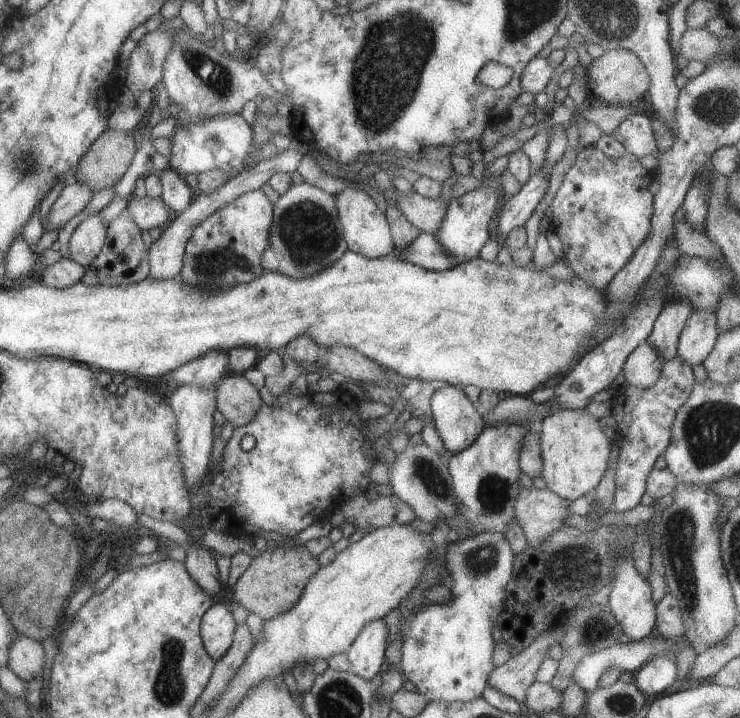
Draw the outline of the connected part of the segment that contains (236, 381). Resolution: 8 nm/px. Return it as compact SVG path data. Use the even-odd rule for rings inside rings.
M228 374L216 388L217 410L234 429L252 422L263 403L259 390L243 375Z

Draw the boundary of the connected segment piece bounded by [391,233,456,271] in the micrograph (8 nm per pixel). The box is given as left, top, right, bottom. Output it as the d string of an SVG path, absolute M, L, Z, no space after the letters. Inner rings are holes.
M421 233L410 246L400 252L395 250L391 256L430 271L444 271L456 266L456 260L440 246L436 236L429 233Z

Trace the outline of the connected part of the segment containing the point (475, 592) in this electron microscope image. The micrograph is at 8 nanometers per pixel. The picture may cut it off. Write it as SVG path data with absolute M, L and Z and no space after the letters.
M494 530L466 539L453 539L451 535L448 545L447 558L450 566L448 587L454 600L446 604L430 603L408 618L404 628L402 671L404 678L410 680L418 692L432 701L470 701L482 697L490 674L495 668L492 662L495 646L492 628L501 624L497 622L497 618L500 612L504 612L506 606L506 584L512 578L515 556L506 536Z

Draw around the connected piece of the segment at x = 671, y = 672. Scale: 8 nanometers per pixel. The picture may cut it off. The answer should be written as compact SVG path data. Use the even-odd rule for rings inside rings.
M654 656L634 675L634 683L644 696L662 694L677 679L677 663L670 656Z

